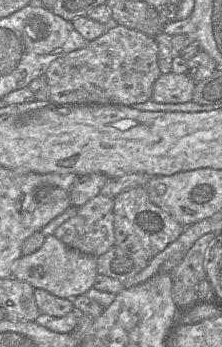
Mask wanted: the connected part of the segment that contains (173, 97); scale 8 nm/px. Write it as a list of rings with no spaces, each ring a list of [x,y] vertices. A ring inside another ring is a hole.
[[[161,74],[153,86],[152,100],[157,103],[186,103],[192,101],[196,82],[187,74]]]

